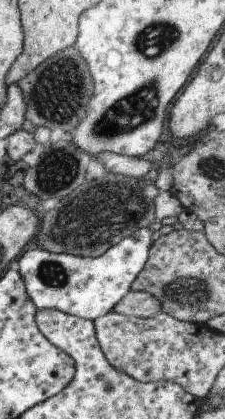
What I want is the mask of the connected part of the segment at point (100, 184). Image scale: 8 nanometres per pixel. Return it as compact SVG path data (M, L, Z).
M106 173L91 181L86 180L41 218L38 235L31 246L37 244L52 253L98 257L128 235L134 235L140 227L150 227L155 222L154 201L159 192L148 177L132 179Z

